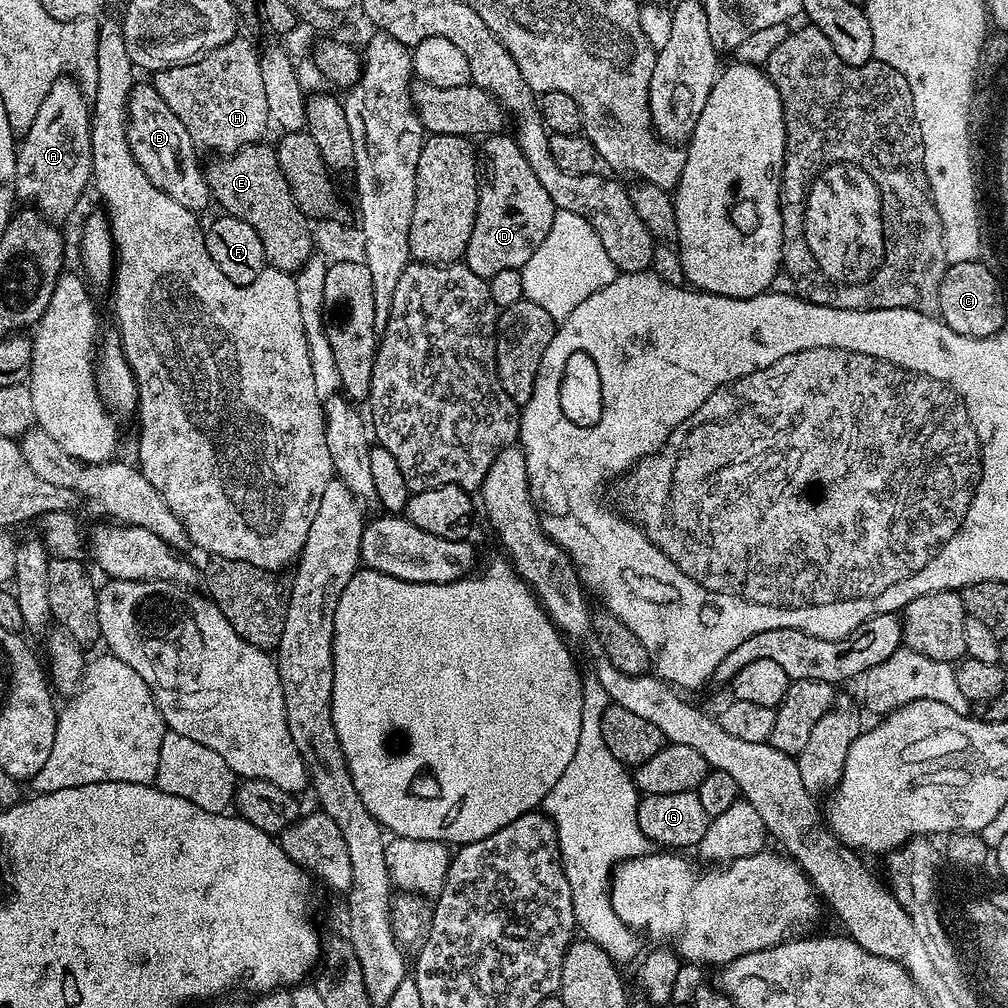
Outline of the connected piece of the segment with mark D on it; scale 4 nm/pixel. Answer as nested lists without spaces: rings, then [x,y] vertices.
[[[511,135],[486,136],[483,137],[482,144],[484,149],[481,147],[478,152],[478,160],[482,167],[478,172],[478,202],[474,230],[470,234],[470,242],[466,246],[462,260],[470,270],[474,270],[474,274],[490,278],[502,270],[521,269],[526,262],[530,262],[530,254],[534,254],[534,250],[542,246],[546,234],[550,234],[550,226],[554,222],[557,208],[554,202],[550,202],[550,194],[542,190],[542,182],[534,178],[530,162],[526,162],[522,150]]]

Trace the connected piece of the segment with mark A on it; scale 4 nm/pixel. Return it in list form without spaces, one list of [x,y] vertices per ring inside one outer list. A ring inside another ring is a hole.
[[[61,78],[50,86],[42,106],[38,106],[38,114],[34,114],[34,122],[23,133],[16,150],[14,166],[14,182],[17,197],[25,205],[31,206],[45,216],[49,222],[61,222],[80,204],[84,191],[89,191],[92,179],[92,125],[90,123],[90,106],[85,100],[81,85],[72,78]]]

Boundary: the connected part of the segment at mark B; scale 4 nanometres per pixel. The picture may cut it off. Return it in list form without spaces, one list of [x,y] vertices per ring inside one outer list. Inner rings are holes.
[[[133,83],[128,95],[126,138],[133,158],[158,190],[170,194],[174,202],[186,206],[193,214],[200,214],[210,204],[208,181],[204,178],[202,164],[196,161],[198,150],[193,146],[190,134],[186,134],[186,126],[178,122],[174,110],[162,102],[155,83]]]

